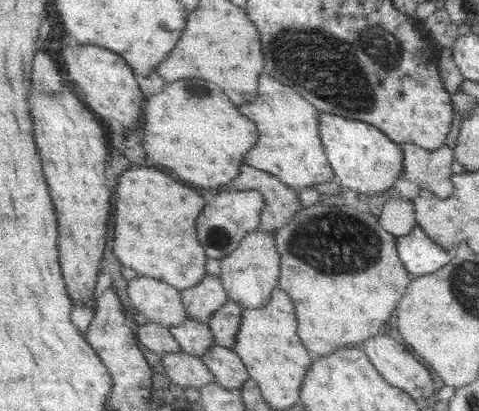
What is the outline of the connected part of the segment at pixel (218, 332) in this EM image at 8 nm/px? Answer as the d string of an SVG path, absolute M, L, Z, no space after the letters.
M233 298L220 309L210 321L216 343L234 348L244 321L244 307Z

